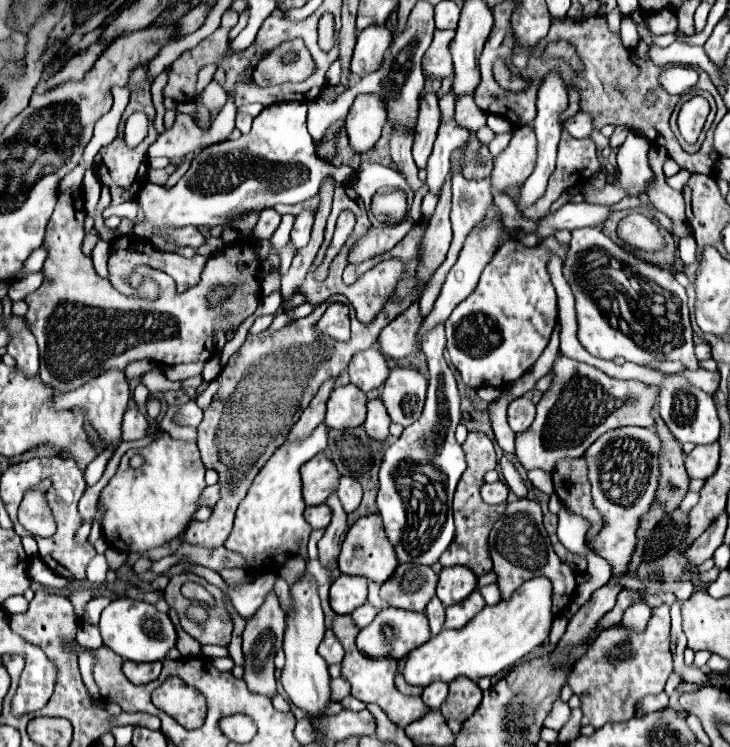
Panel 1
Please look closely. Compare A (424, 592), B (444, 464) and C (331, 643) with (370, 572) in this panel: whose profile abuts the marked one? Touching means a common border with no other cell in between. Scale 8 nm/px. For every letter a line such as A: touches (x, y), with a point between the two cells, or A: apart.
A: touches (392, 574)
B: touches (387, 537)
C: apart

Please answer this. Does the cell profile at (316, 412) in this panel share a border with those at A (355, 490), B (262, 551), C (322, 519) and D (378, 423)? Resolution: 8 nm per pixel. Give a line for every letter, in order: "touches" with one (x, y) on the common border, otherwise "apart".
A: apart
B: touches (307, 435)
C: apart
D: apart

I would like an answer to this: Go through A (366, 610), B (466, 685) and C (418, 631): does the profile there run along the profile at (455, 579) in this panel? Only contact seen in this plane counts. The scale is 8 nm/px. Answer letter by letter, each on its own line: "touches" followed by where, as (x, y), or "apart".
A: apart
B: apart
C: apart

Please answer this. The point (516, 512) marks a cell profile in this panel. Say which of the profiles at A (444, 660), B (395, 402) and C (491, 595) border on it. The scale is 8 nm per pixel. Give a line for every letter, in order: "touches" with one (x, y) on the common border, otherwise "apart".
A: touches (531, 578)
B: apart
C: touches (499, 590)

